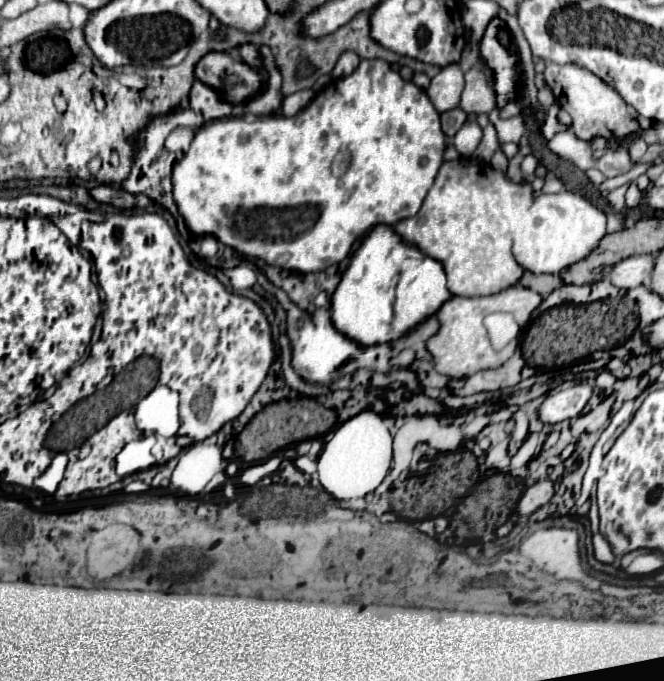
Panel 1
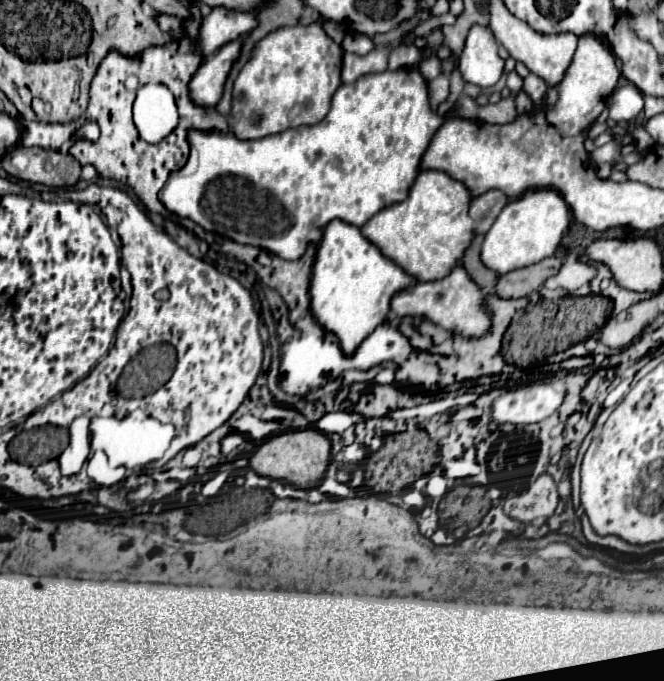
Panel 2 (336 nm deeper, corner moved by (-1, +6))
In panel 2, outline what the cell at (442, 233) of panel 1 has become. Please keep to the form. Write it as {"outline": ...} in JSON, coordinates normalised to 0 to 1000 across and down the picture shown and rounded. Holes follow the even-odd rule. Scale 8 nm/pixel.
{"outline":[[[637,250],[631,253],[613,294],[568,311],[553,329],[544,332],[544,344],[571,361],[571,367],[598,385],[613,402],[625,405],[631,414],[652,414],[652,408],[670,408],[670,402],[691,388],[700,367],[709,361],[709,294],[712,288],[697,267],[688,267],[661,250]]]}

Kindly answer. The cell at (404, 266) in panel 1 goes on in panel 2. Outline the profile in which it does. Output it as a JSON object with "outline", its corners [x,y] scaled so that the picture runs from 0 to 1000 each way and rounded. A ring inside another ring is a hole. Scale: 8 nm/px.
{"outline":[[[502,323],[489,332],[480,355],[477,382],[468,399],[468,458],[477,473],[514,499],[520,520],[532,520],[544,502],[580,470],[586,458],[586,438],[610,420],[628,414],[604,396],[589,379],[556,355],[538,332]]]}

